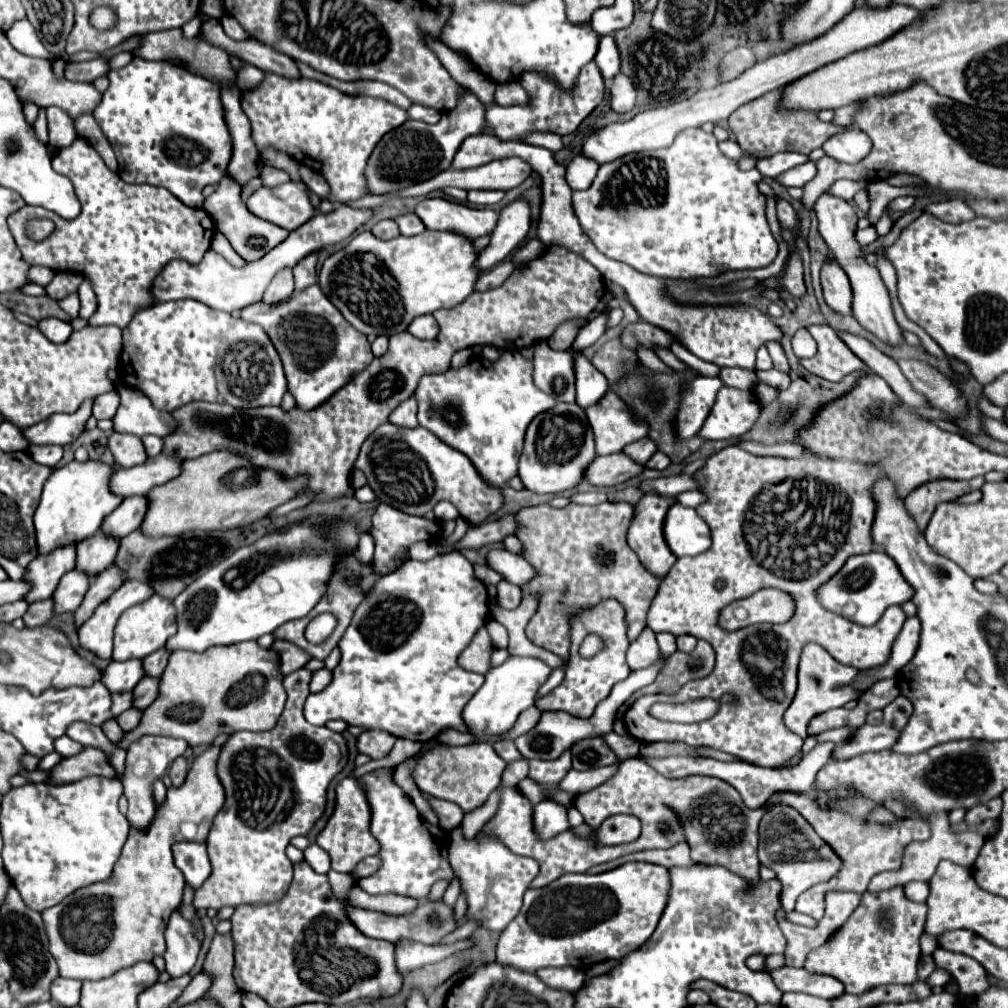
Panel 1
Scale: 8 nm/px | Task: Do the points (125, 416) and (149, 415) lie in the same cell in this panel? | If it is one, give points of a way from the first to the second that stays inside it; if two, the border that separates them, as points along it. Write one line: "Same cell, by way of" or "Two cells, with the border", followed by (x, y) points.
Same cell, by way of (136, 409)

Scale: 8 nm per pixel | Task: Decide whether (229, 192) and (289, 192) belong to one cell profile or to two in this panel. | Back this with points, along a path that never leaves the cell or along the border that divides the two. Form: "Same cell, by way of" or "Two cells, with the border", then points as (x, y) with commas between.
Two cells, with the border (245, 203), (251, 214), (257, 215), (260, 219), (271, 221), (274, 225), (279, 225), (289, 232)

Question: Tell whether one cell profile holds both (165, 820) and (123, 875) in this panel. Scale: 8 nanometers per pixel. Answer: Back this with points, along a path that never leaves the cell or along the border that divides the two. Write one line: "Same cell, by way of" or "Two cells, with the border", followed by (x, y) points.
Same cell, by way of (156, 848)

